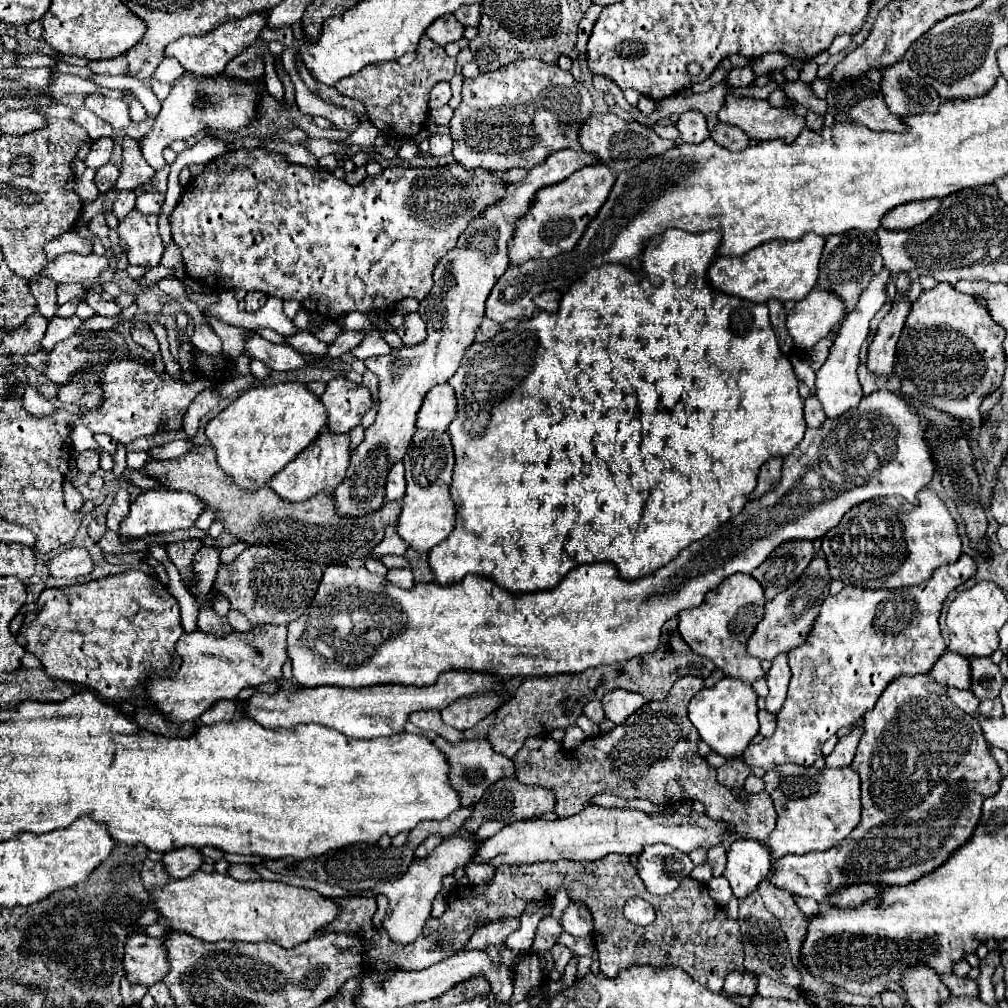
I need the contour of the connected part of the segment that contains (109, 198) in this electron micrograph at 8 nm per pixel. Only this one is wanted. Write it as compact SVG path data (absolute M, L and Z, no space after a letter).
M131 136L123 138L123 164L121 164L121 176L117 178L115 186L105 194L105 206L101 214L111 214L113 212L113 200L115 196L119 196L121 190L133 190L139 188L143 184L147 184L151 180L151 176L155 174L155 170L143 160L141 148L137 144L137 140L133 140Z

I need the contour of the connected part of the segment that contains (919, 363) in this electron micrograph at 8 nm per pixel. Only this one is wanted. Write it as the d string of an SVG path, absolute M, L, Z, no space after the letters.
M939 282L935 288L923 290L919 298L911 304L911 312L905 320L905 328L897 344L895 374L903 380L901 394L909 394L951 416L969 418L973 428L971 434L975 434L975 428L981 430L981 426L975 424L975 420L981 420L979 414L981 402L1001 386L1001 378L1005 370L1003 340L1005 340L1003 328L999 328L999 324L993 322L991 314L973 296L957 292L947 282Z

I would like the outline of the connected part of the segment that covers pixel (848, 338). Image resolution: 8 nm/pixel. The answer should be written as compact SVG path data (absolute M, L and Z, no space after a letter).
M883 268L881 274L877 274L869 288L861 294L855 310L847 316L847 320L843 320L839 336L835 338L835 344L829 350L829 358L825 360L825 364L817 370L817 380L815 380L815 396L817 400L823 404L823 410L827 414L827 418L839 418L843 412L847 412L849 408L855 408L861 398L863 398L863 390L861 384L857 380L857 364L859 364L859 350L861 344L865 342L867 334L869 334L869 322L871 318L879 312L879 308L883 306L887 294L885 294L885 284L889 282L889 272Z

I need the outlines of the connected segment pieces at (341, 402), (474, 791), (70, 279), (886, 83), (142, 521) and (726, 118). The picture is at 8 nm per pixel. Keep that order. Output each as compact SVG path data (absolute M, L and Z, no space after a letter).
M339 376L327 384L321 402L329 416L327 428L335 434L347 434L361 422L365 410L369 410L371 394L365 386Z
M437 736L433 740L435 746L441 748L441 752L447 754L449 762L451 762L451 774L449 774L449 780L451 784L455 786L455 790L461 794L461 804L463 808L473 808L473 804L477 804L483 796L483 792L497 780L501 778L515 778L515 760L513 758L505 758L505 756L499 756L499 752L495 752L491 748L491 744L487 744L485 738L481 740L463 740L461 744L455 744L451 746L445 738Z
M75 252L59 256L55 262L49 262L43 270L43 276L53 278L57 284L81 284L91 288L97 284L99 274L105 270L105 258L97 254L79 256Z
M905 60L883 68L883 96L887 108L897 116L913 116L921 112L935 112L939 108L939 94L915 74Z
M147 490L135 502L131 502L129 514L123 518L119 534L125 540L139 540L139 538L149 536L149 534L189 530L189 528L193 528L197 516L203 510L205 510L205 504L195 494L175 492L175 490Z
M727 96L727 102L719 110L717 118L723 124L743 128L747 136L755 142L777 138L793 142L805 128L805 118L797 116L789 108L773 108L765 100L735 96Z

